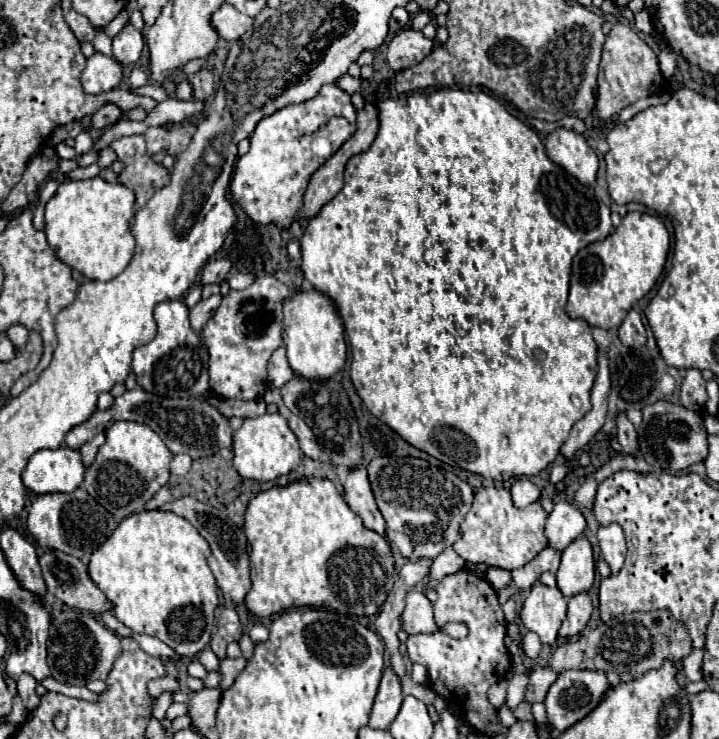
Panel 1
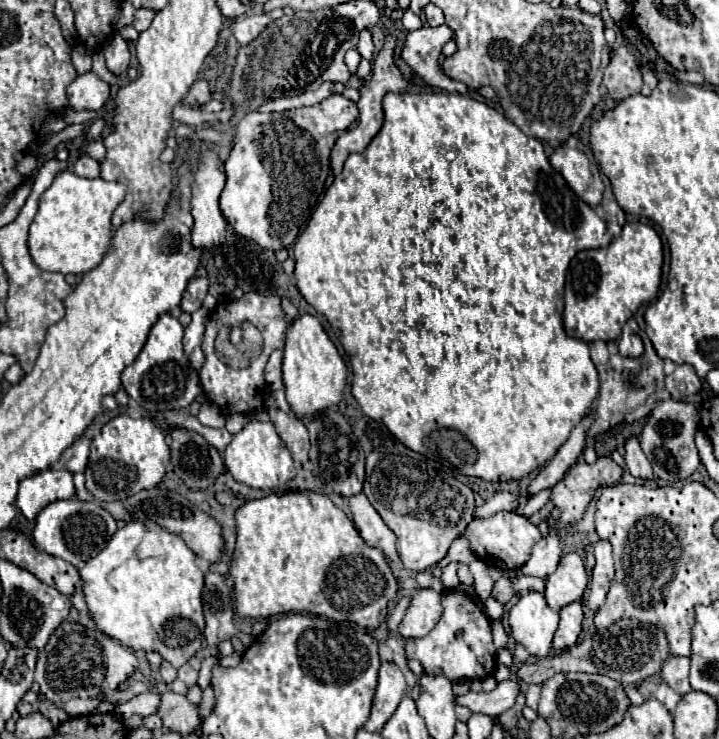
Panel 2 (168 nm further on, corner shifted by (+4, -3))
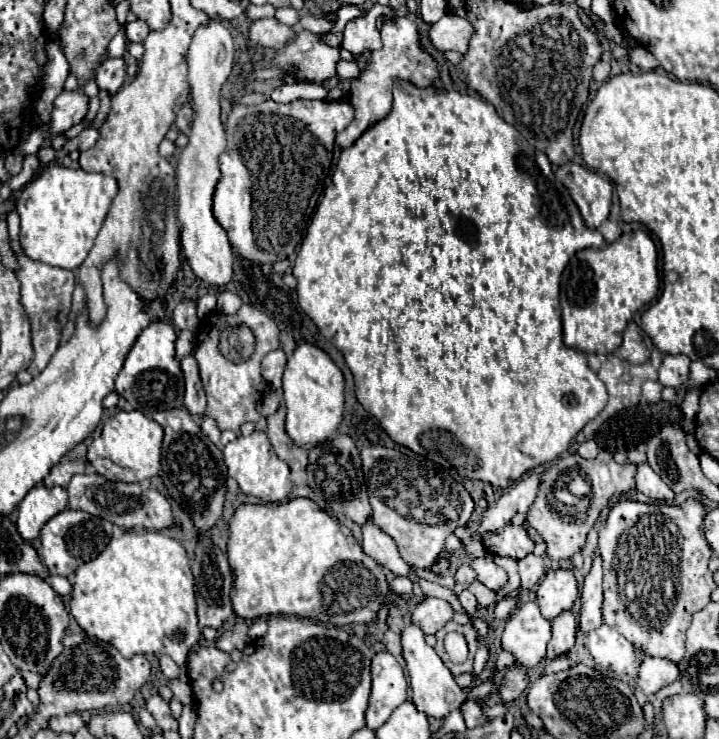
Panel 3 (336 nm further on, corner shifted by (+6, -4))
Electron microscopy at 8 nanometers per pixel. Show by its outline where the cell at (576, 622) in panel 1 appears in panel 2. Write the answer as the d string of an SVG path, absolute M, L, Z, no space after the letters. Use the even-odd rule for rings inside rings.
M579 602L567 604L559 610L559 628L553 638L553 648L565 650L577 642L577 636L581 632L581 620L583 620L583 608Z

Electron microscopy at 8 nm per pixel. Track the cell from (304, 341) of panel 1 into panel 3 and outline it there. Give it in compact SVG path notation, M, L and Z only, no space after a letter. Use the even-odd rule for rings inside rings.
M305 341L295 347L283 373L283 391L287 405L287 433L297 445L309 449L333 437L343 419L343 389L343 373L323 349Z

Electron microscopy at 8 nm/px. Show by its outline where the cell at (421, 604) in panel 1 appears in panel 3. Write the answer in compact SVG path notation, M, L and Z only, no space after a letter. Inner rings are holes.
M425 597L411 615L411 623L417 625L425 635L437 633L449 619L453 617L453 609L447 601L437 597Z

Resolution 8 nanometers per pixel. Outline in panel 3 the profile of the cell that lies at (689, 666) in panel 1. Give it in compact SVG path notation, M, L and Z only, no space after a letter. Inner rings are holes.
M645 657L639 667L639 687L645 695L657 693L661 687L671 685L675 679L679 679L679 669L669 659Z

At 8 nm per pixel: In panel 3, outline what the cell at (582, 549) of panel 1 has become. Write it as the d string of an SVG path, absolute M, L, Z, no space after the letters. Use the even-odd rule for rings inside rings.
M559 567L559 569L547 571L545 579L537 589L537 603L539 603L541 615L553 621L559 613L573 607L577 595L579 595L579 587L571 569Z

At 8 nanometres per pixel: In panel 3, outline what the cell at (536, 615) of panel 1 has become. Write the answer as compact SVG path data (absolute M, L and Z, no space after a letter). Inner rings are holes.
M535 601L521 603L509 617L501 643L527 669L545 659L545 645L551 639L551 623L541 617Z

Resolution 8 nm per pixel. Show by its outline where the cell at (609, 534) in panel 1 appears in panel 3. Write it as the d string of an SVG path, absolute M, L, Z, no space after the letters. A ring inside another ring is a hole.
M595 553L591 571L585 577L585 585L583 585L583 591L581 591L579 627L581 627L583 633L589 633L603 623L603 619L601 619L601 603L603 603L601 583L603 583L603 563L601 563L601 555Z

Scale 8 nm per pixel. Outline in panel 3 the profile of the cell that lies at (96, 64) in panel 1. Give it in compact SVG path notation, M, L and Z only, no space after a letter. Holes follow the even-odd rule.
M61 91L55 99L55 109L51 113L51 131L65 133L87 115L87 109L89 97L83 91Z

